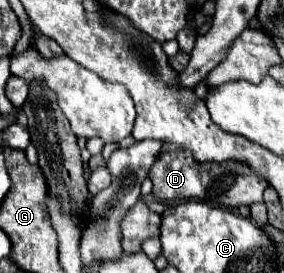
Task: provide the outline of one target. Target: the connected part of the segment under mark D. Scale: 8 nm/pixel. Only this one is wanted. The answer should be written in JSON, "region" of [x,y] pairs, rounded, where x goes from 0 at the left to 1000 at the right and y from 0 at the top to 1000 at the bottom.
{"region":[[[588,549],[567,557],[546,601],[525,623],[525,652],[539,667],[539,711],[560,733],[665,733],[694,725],[743,755],[835,762],[849,747],[884,755],[898,740],[926,740],[926,696],[940,689],[940,659],[891,630],[870,601],[835,586],[799,586],[778,601],[757,593],[687,593],[680,564],[658,549]]]}

